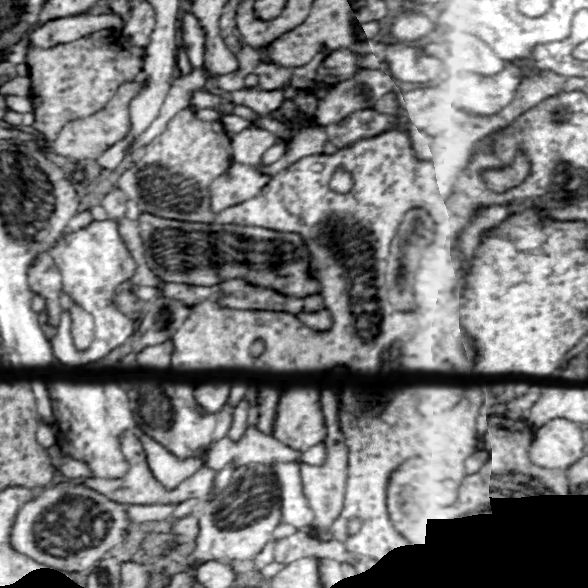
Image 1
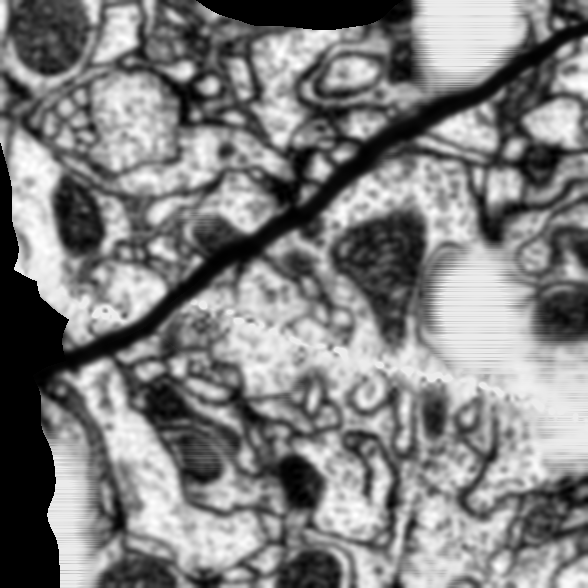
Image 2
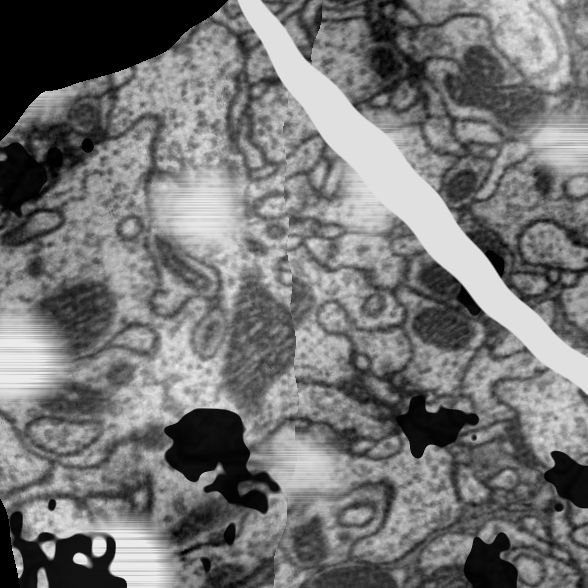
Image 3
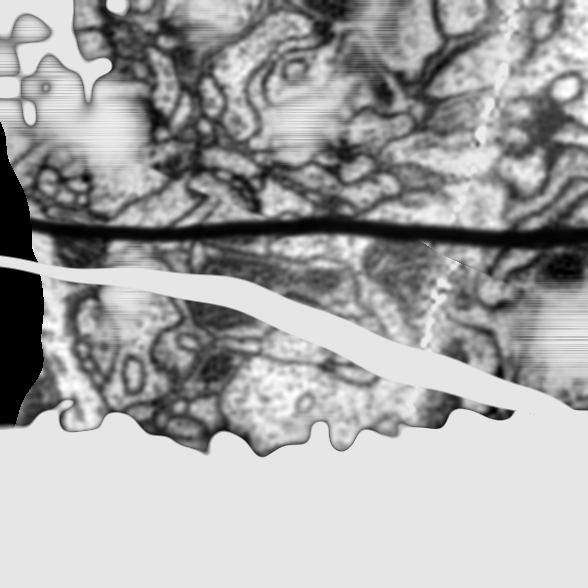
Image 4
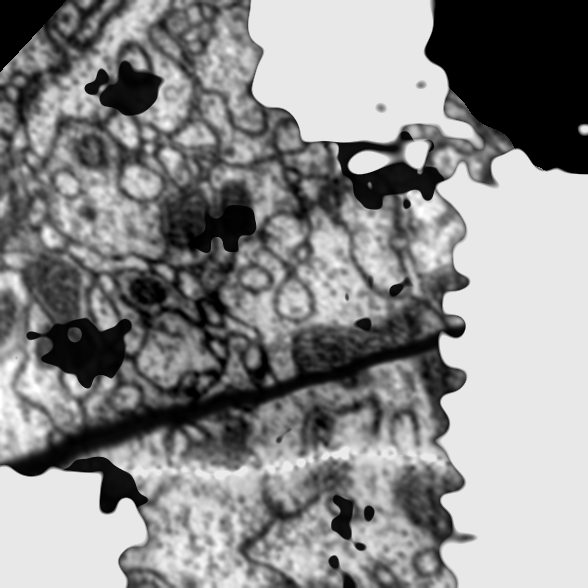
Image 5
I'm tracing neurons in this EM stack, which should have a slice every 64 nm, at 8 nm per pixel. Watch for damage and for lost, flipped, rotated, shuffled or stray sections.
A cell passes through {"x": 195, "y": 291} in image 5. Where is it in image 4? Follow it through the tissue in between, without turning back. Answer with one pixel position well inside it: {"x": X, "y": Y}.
{"x": 249, "y": 348}

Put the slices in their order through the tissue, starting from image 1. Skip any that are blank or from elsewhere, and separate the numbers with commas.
1, 4, 2, 3, 5

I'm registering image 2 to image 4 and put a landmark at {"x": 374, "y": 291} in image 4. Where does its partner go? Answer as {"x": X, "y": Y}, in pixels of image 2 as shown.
{"x": 346, "y": 285}

